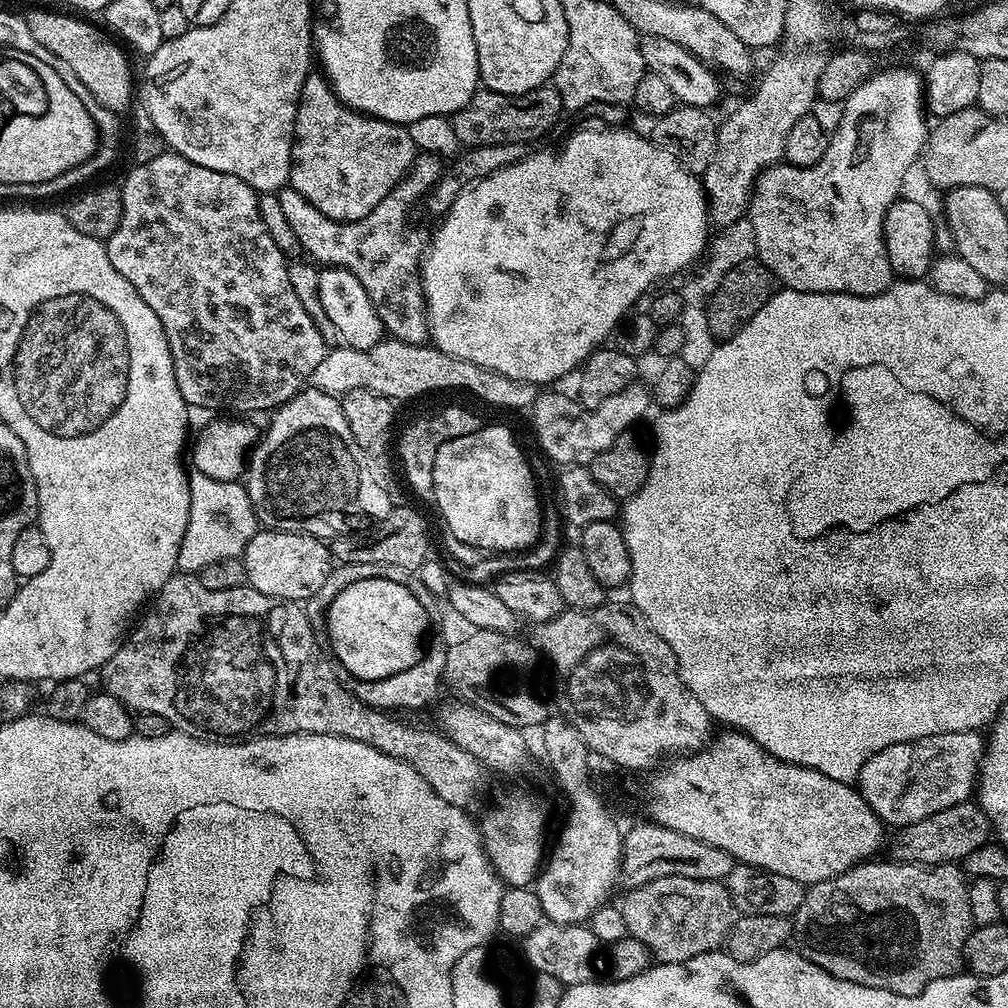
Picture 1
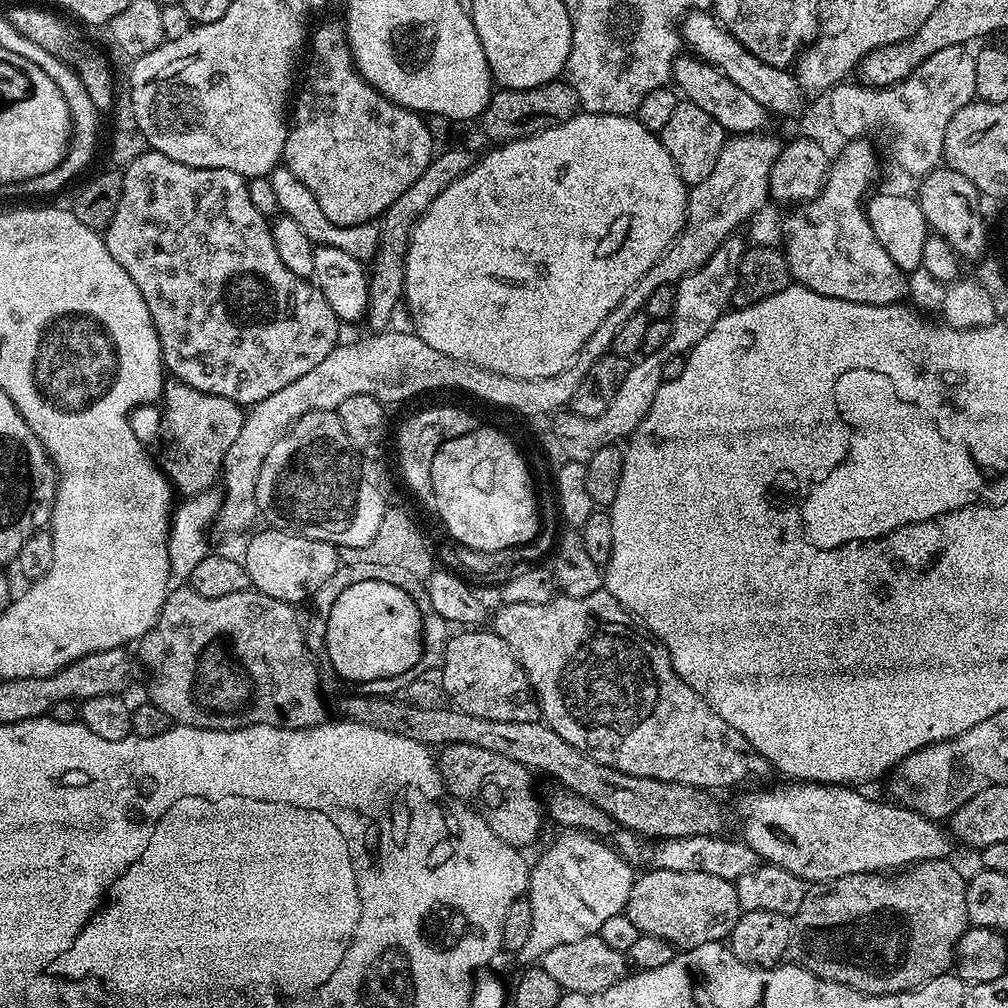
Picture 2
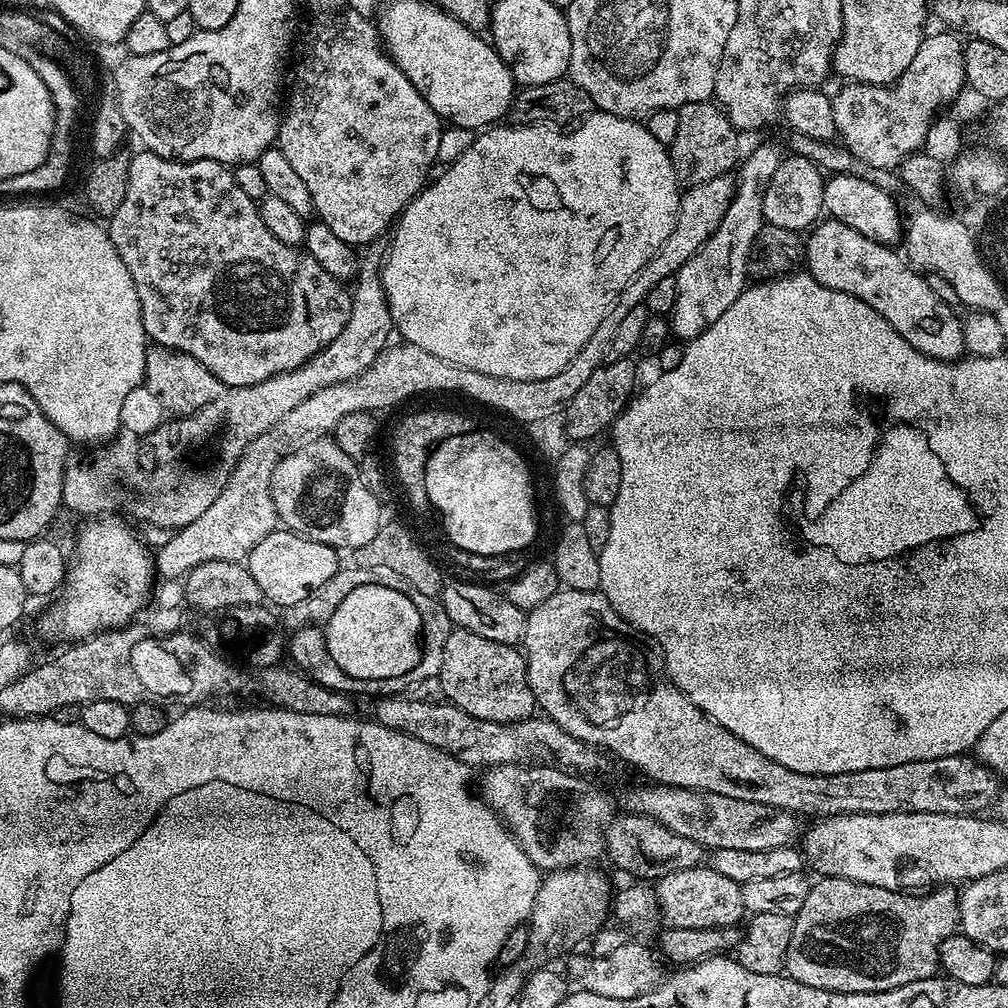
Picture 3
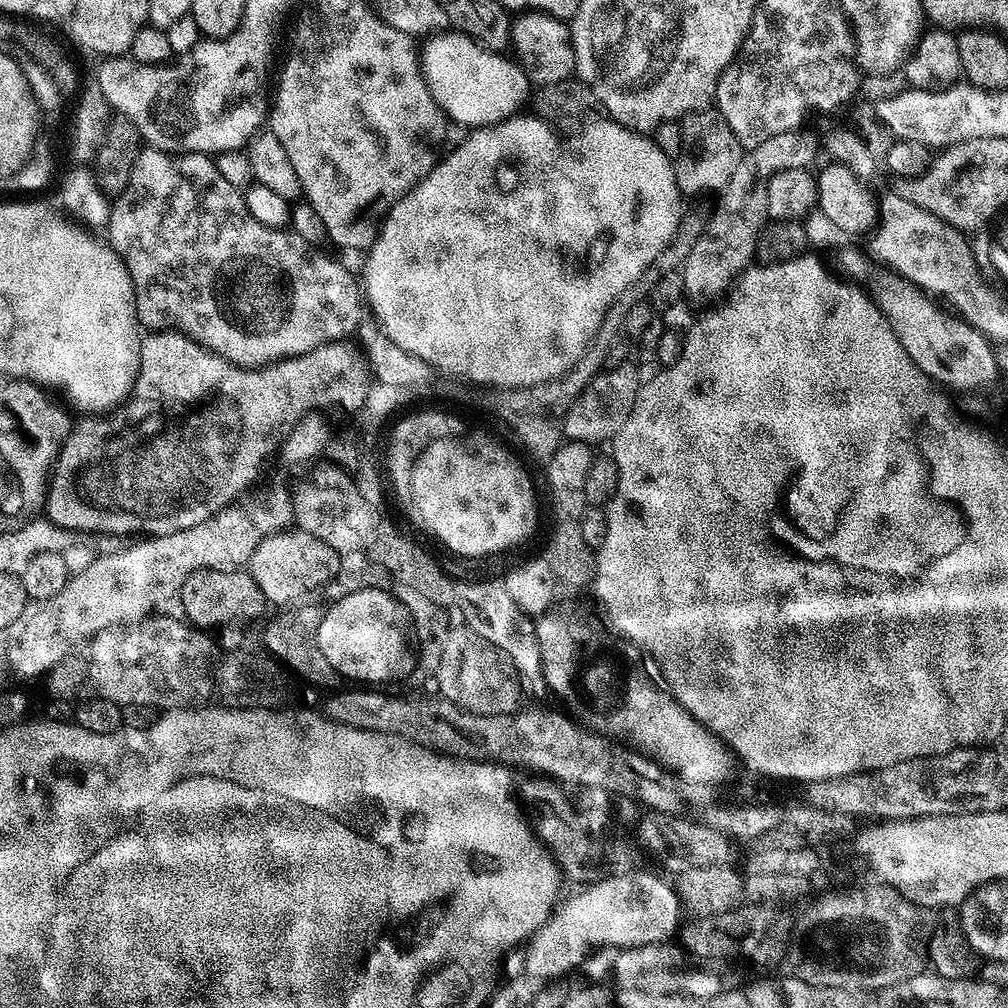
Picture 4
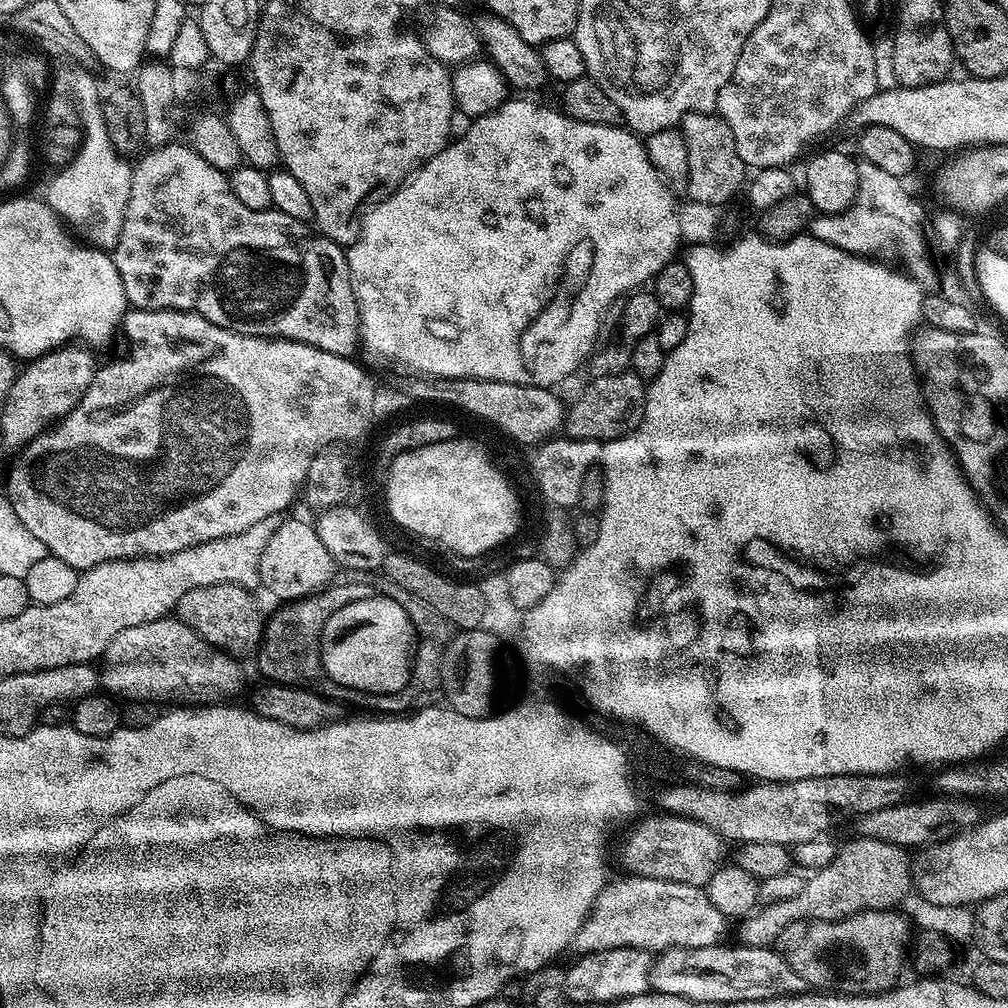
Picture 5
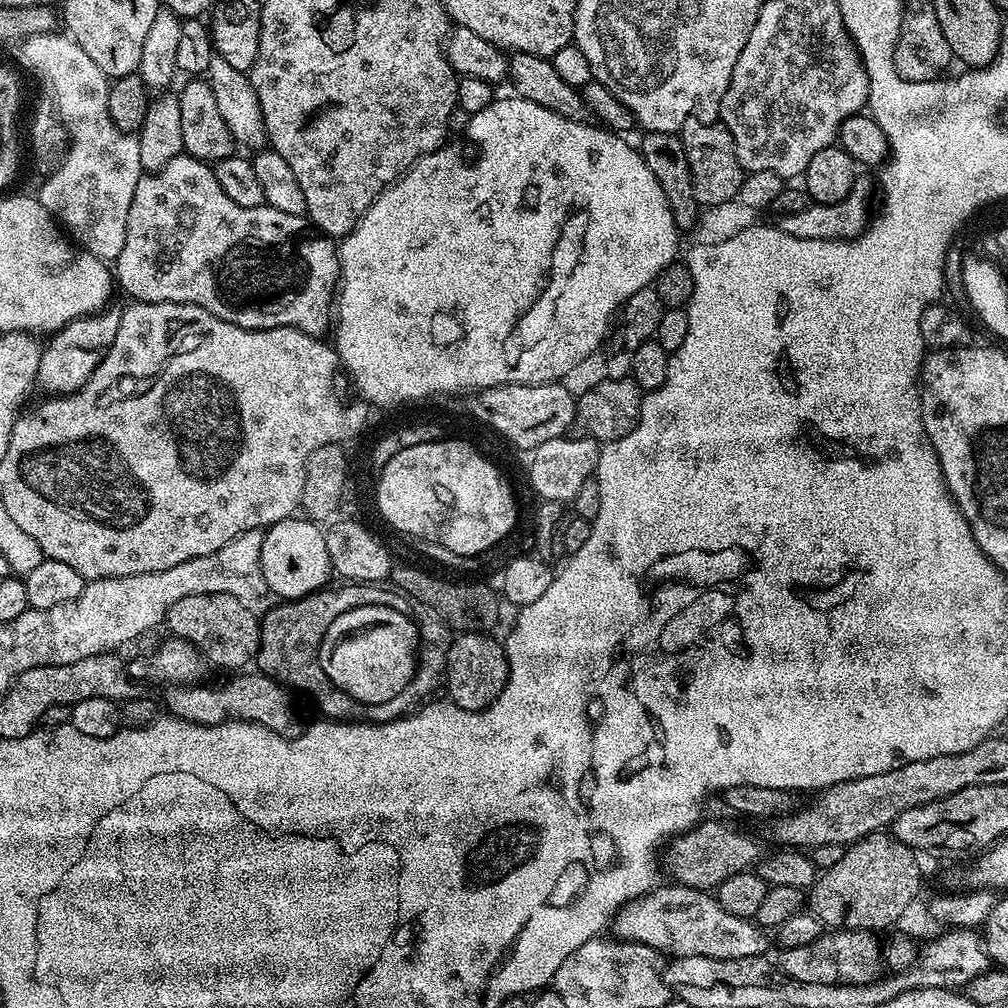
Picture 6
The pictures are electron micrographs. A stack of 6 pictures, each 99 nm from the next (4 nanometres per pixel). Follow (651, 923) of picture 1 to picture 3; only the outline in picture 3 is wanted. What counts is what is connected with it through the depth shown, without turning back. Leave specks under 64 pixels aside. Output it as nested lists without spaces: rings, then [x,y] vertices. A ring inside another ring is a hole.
[[[711,866],[678,870],[655,881],[658,916],[669,928],[731,928],[745,919],[740,885],[718,874]]]

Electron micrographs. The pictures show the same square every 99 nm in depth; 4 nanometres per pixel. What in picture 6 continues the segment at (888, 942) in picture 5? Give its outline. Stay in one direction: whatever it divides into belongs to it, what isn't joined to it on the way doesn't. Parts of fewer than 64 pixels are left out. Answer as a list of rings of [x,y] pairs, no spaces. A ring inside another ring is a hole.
[[[842,928],[825,931],[808,946],[794,946],[783,949],[779,954],[778,963],[782,971],[800,982],[818,982],[819,984],[865,984],[880,979],[886,965],[881,956],[881,941],[875,940],[871,931],[862,928]]]

